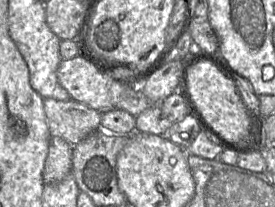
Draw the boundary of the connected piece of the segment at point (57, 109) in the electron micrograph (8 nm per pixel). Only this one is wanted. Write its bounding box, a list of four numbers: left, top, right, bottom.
[43,99,102,146]

